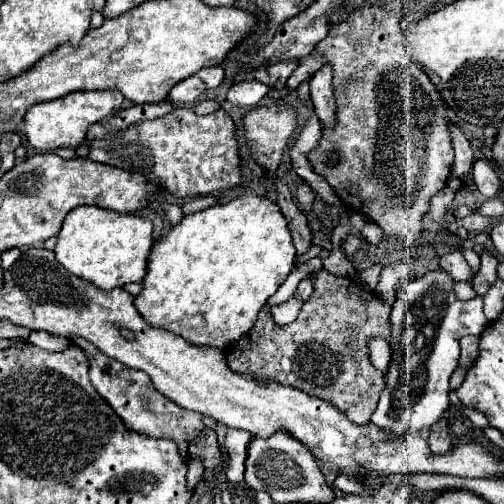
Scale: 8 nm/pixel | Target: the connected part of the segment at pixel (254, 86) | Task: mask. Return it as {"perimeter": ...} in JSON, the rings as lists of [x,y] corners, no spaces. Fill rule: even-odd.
{"perimeter":[[[243,81],[231,85],[231,89],[227,91],[227,101],[235,107],[249,107],[249,105],[257,105],[261,97],[267,95],[267,91],[269,91],[267,85],[259,81]]]}

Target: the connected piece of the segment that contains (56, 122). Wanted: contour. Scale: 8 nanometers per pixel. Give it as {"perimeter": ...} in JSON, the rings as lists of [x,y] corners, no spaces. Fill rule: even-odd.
{"perimeter":[[[77,91],[77,93],[69,93],[65,97],[53,99],[53,101],[45,101],[45,103],[37,103],[33,105],[23,119],[23,135],[27,137],[27,143],[33,149],[39,151],[53,151],[59,147],[77,147],[85,141],[87,129],[105,119],[111,117],[111,113],[119,113],[123,107],[123,95],[119,91]]]}

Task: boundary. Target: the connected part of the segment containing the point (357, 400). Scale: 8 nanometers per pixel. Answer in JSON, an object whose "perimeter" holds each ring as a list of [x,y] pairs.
{"perimeter":[[[325,269],[313,271],[311,279],[313,279],[313,295],[303,303],[299,317],[293,323],[279,327],[273,323],[269,307],[265,305],[263,311],[259,313],[257,325],[227,349],[227,365],[235,373],[251,373],[257,381],[277,381],[281,385],[301,389],[311,397],[329,401],[331,405],[341,409],[341,413],[349,415],[349,421],[357,425],[367,425],[369,417],[377,409],[381,391],[385,389],[383,373],[377,371],[369,361],[369,341],[373,337],[389,339],[391,307],[375,291],[367,289],[357,279],[337,277]]]}

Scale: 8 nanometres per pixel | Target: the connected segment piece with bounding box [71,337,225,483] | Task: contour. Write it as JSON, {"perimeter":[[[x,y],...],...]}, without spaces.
{"perimeter":[[[71,337],[71,339],[85,351],[85,355],[89,359],[91,383],[93,383],[95,391],[111,405],[111,409],[121,417],[121,421],[125,423],[127,429],[137,431],[147,437],[175,441],[183,461],[189,463],[191,459],[199,459],[205,467],[205,481],[217,483],[217,475],[223,473],[223,469],[225,469],[223,453],[221,453],[215,431],[203,425],[201,413],[193,413],[191,409],[181,409],[181,405],[177,405],[175,401],[169,401],[169,397],[165,397],[163,393],[157,393],[157,389],[153,389],[153,383],[149,381],[149,377],[143,371],[121,365],[117,359],[101,353],[93,343],[89,343],[85,339],[79,339],[79,337]]]}

